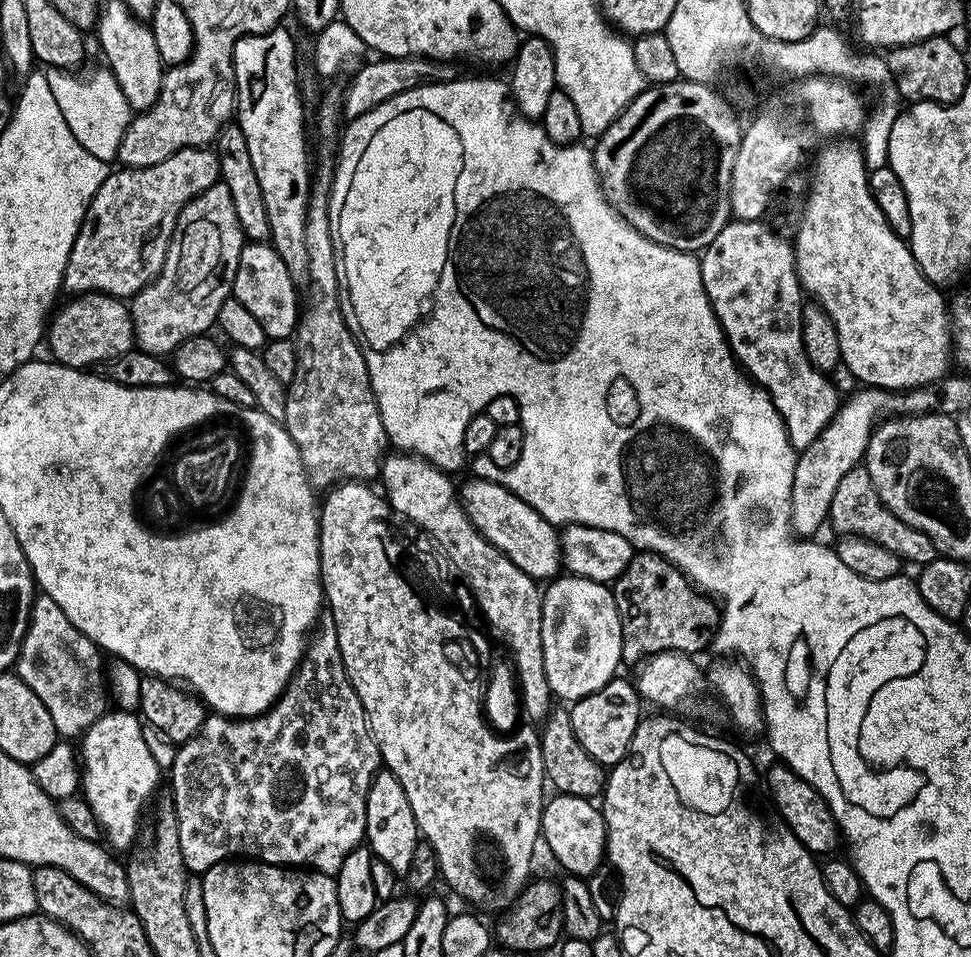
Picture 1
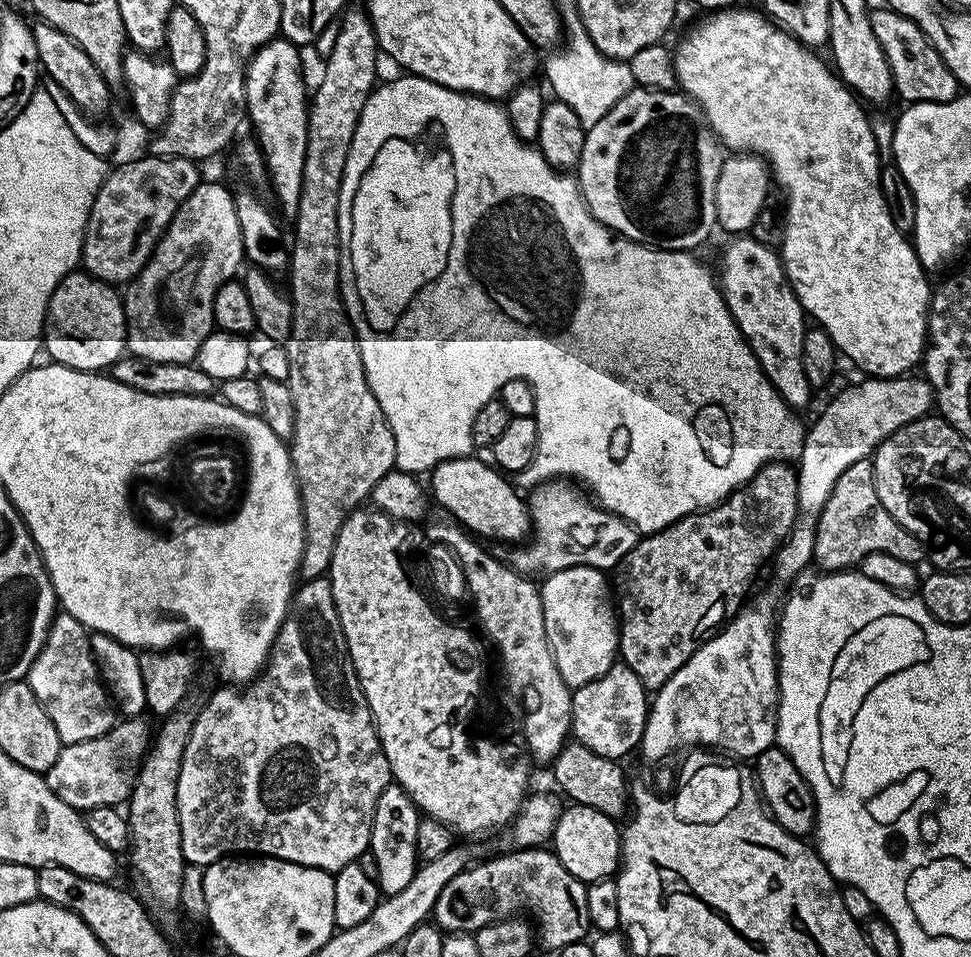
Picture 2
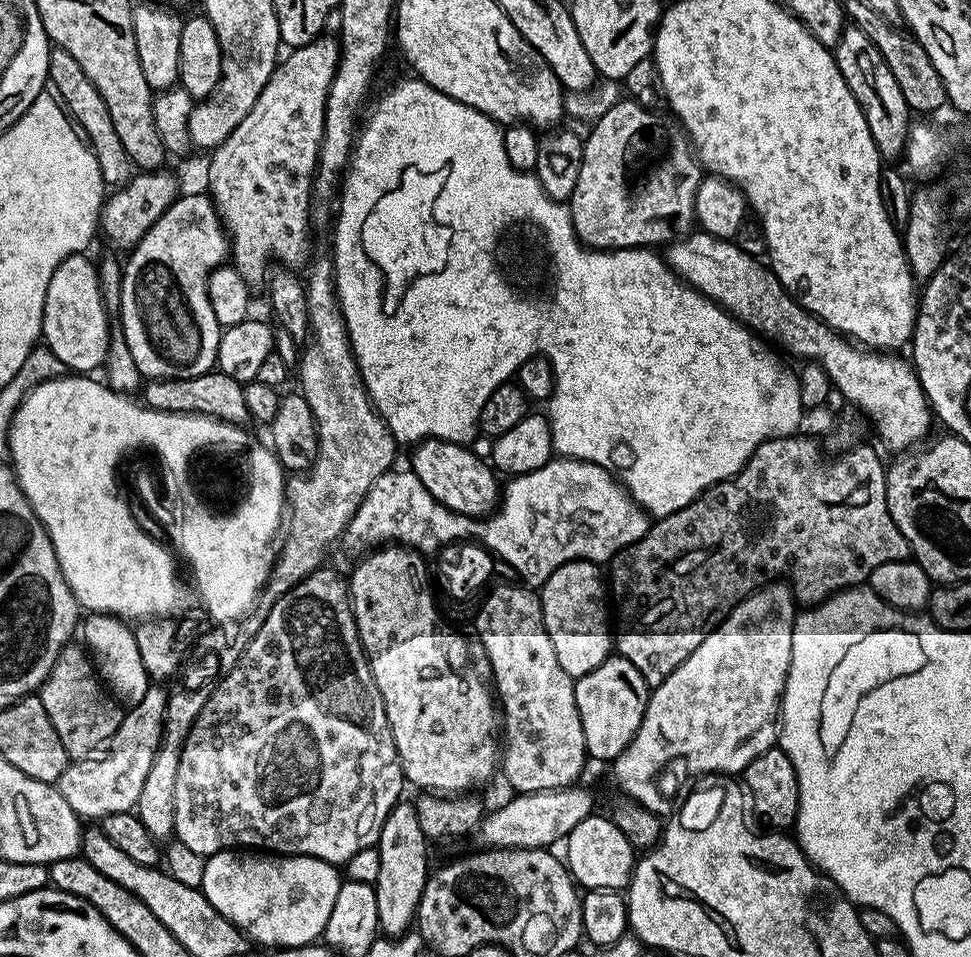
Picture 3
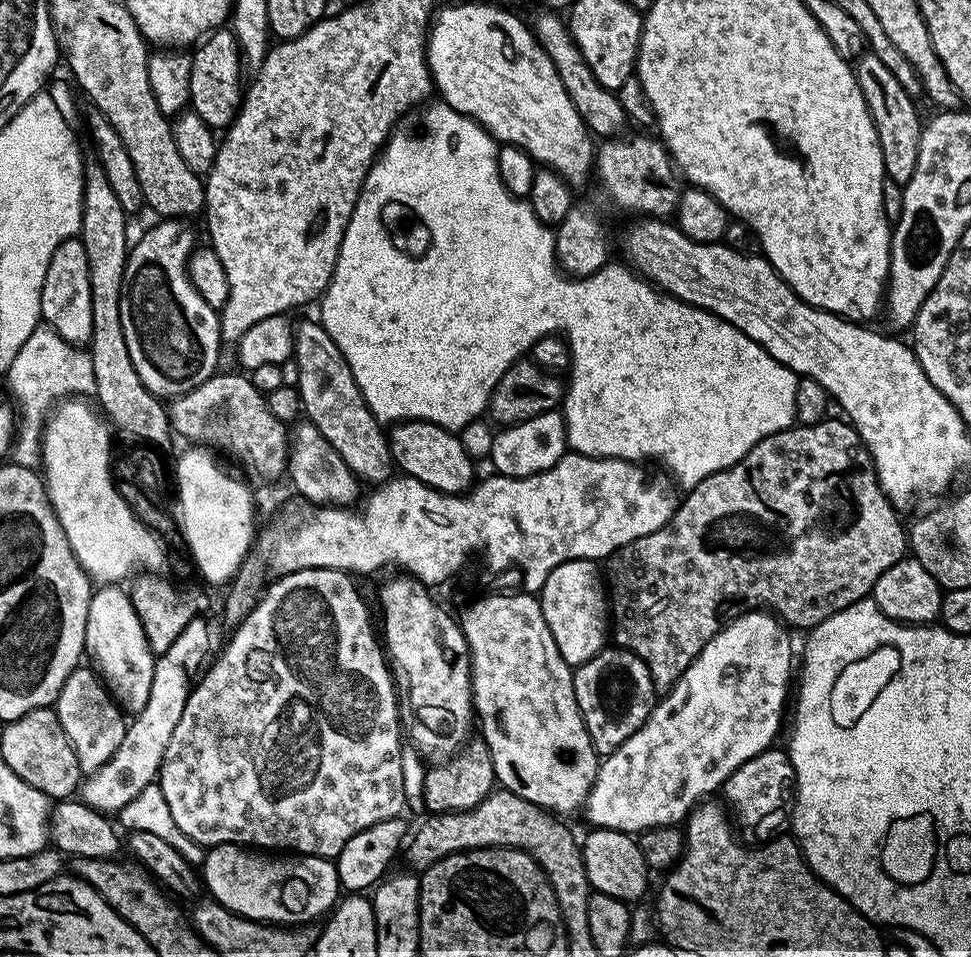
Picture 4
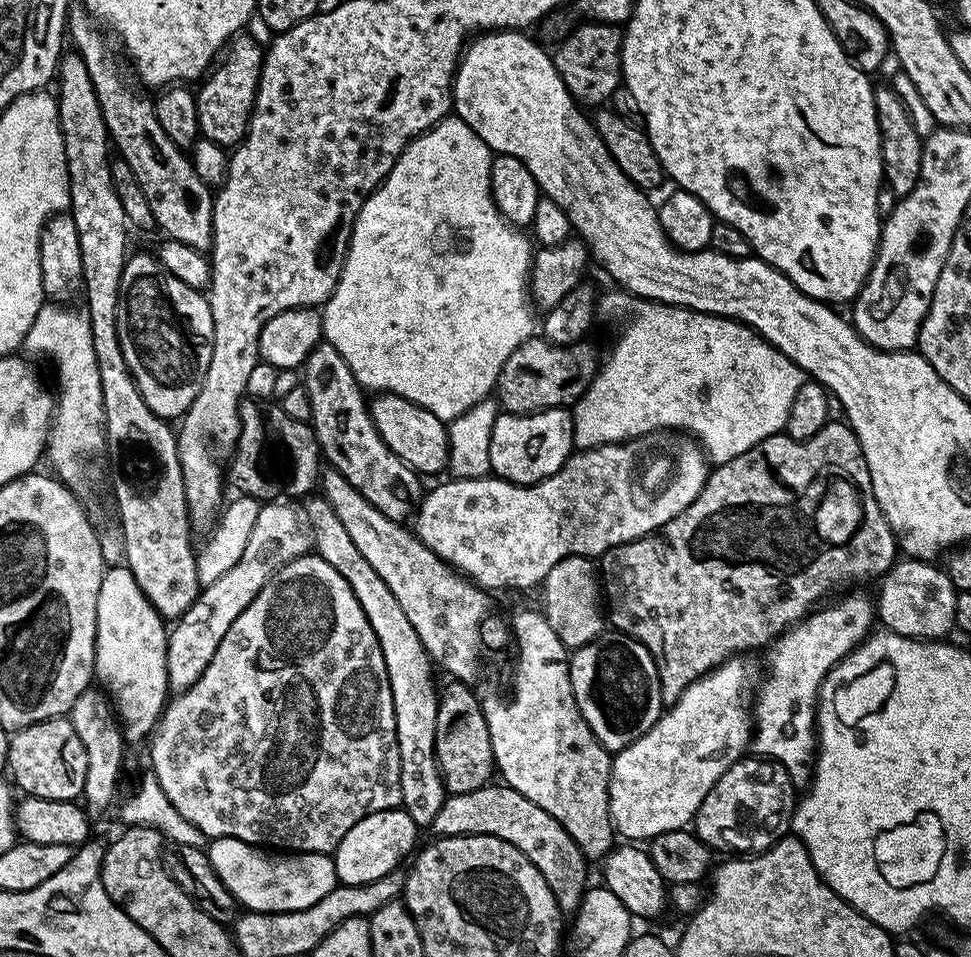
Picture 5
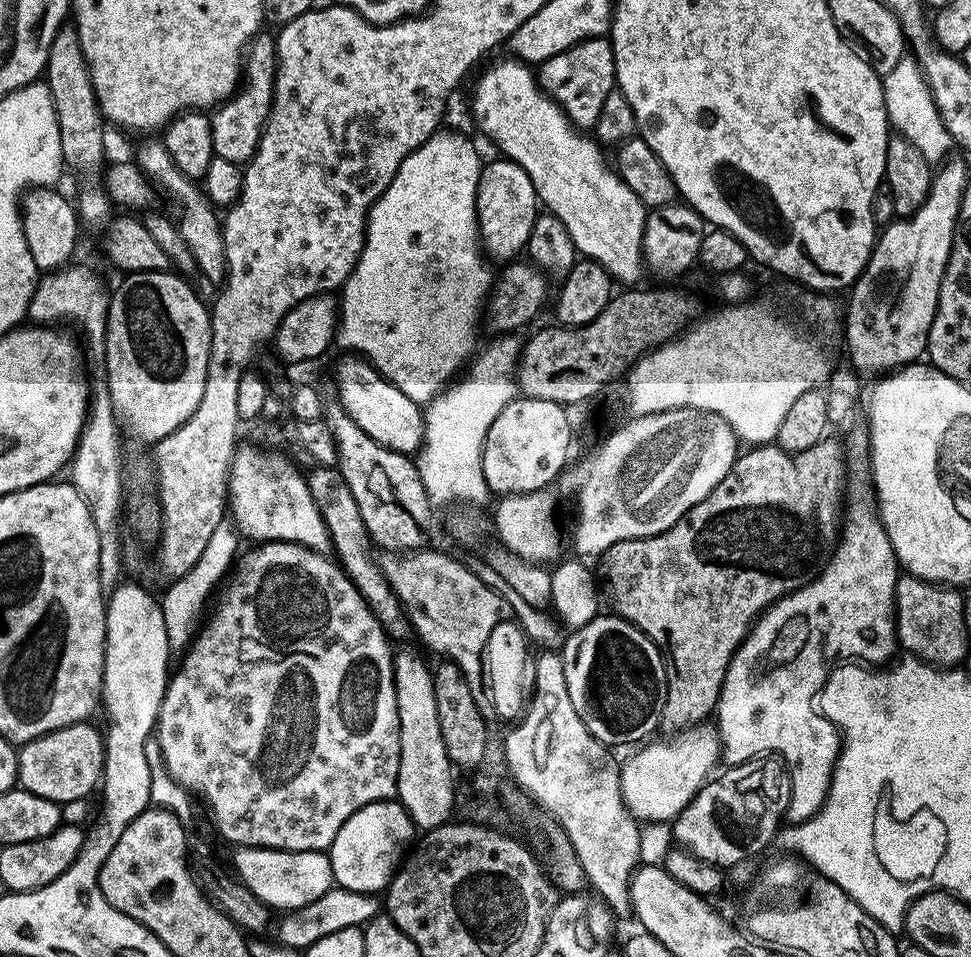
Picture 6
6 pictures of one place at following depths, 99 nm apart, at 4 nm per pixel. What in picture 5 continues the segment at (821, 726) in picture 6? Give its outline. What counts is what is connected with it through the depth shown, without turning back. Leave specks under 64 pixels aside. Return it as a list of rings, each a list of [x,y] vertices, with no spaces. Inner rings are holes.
[[[851,592],[844,594],[849,596],[844,596],[841,600],[833,599],[828,602],[833,604],[825,603],[809,612],[800,623],[792,625],[781,636],[775,637],[766,648],[768,668],[766,664],[766,675],[754,696],[754,739],[750,748],[757,757],[771,758],[784,765],[784,769],[792,775],[793,784],[800,790],[809,787],[814,771],[812,763],[818,751],[816,706],[820,686],[833,666],[850,655],[863,640],[867,640],[874,628],[873,597]]]

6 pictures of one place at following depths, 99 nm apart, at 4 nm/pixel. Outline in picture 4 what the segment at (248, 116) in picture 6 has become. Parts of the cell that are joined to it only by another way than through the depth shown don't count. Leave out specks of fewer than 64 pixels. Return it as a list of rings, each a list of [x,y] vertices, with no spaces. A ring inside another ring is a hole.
[[[221,26],[215,32],[208,33],[195,45],[191,53],[192,65],[190,66],[190,108],[202,118],[214,130],[227,129],[240,112],[240,105],[246,91],[245,81],[240,81],[240,68],[242,69],[242,57],[240,43],[236,41],[236,33],[231,27]]]

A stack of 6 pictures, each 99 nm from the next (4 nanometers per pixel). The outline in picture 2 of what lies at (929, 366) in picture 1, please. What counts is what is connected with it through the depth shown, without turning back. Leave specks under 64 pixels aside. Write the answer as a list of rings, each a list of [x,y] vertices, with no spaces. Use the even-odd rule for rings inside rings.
[[[729,6],[723,10],[713,11],[705,15],[701,24],[696,24],[680,40],[680,45],[675,45],[676,58],[676,83],[679,91],[695,100],[700,105],[708,124],[712,127],[714,135],[720,139],[725,149],[736,154],[751,154],[763,158],[770,165],[771,175],[780,183],[784,196],[788,201],[782,210],[782,223],[784,228],[784,243],[778,248],[778,255],[784,261],[784,272],[788,281],[792,284],[794,294],[798,302],[804,307],[805,313],[812,316],[817,325],[824,329],[826,334],[836,343],[837,353],[841,357],[849,356],[858,367],[872,378],[891,378],[911,373],[912,368],[921,363],[928,338],[928,309],[934,291],[933,285],[928,285],[926,269],[916,257],[916,249],[913,241],[905,233],[894,226],[894,222],[888,213],[888,207],[884,201],[884,195],[880,193],[880,152],[876,149],[876,136],[872,133],[872,124],[868,116],[863,112],[861,101],[850,91],[847,84],[836,75],[835,71],[827,63],[819,60],[815,51],[809,50],[799,44],[793,36],[783,32],[779,26],[772,23],[763,11],[751,12],[748,8],[735,8]]]

